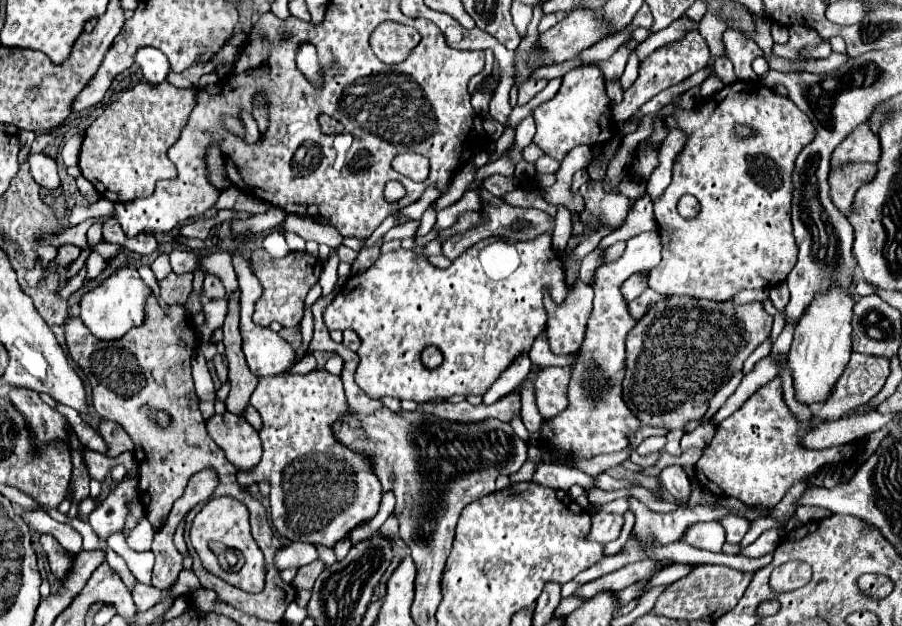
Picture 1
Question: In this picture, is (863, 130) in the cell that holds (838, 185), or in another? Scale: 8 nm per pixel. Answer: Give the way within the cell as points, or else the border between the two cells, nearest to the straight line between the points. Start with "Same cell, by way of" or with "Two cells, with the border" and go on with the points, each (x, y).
Two cells, with the border (831, 163), (834, 164), (834, 166), (843, 166), (845, 163), (857, 164), (860, 162), (877, 164)

